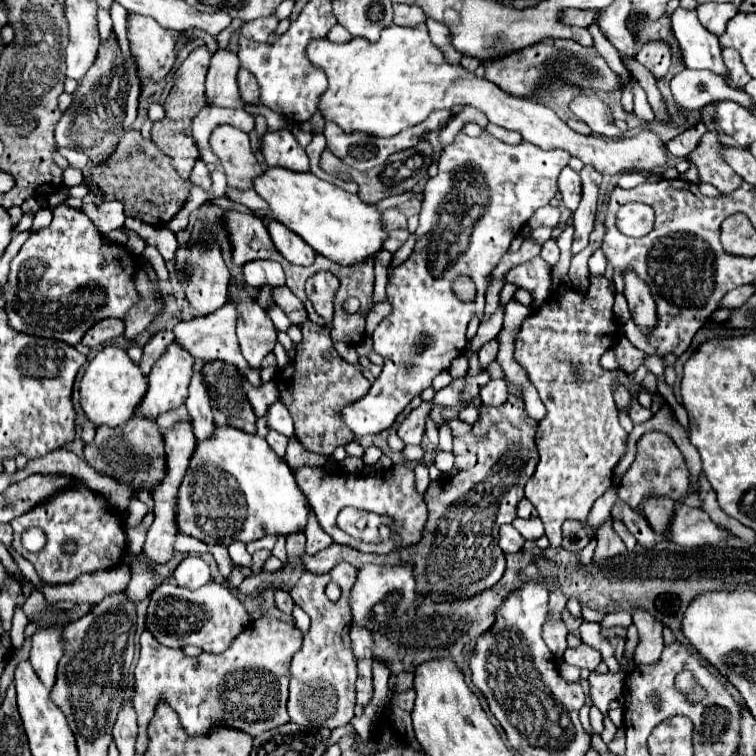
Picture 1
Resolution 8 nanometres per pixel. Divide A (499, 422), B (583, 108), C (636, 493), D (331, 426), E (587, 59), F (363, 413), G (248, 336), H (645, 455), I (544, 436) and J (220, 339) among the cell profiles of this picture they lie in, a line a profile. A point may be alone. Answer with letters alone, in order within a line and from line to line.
A
B
C H
D
E
F
G
I
J

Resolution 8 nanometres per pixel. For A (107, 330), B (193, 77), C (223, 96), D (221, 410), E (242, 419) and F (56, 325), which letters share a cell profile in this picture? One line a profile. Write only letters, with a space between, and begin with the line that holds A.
A
B
C
D E
F

